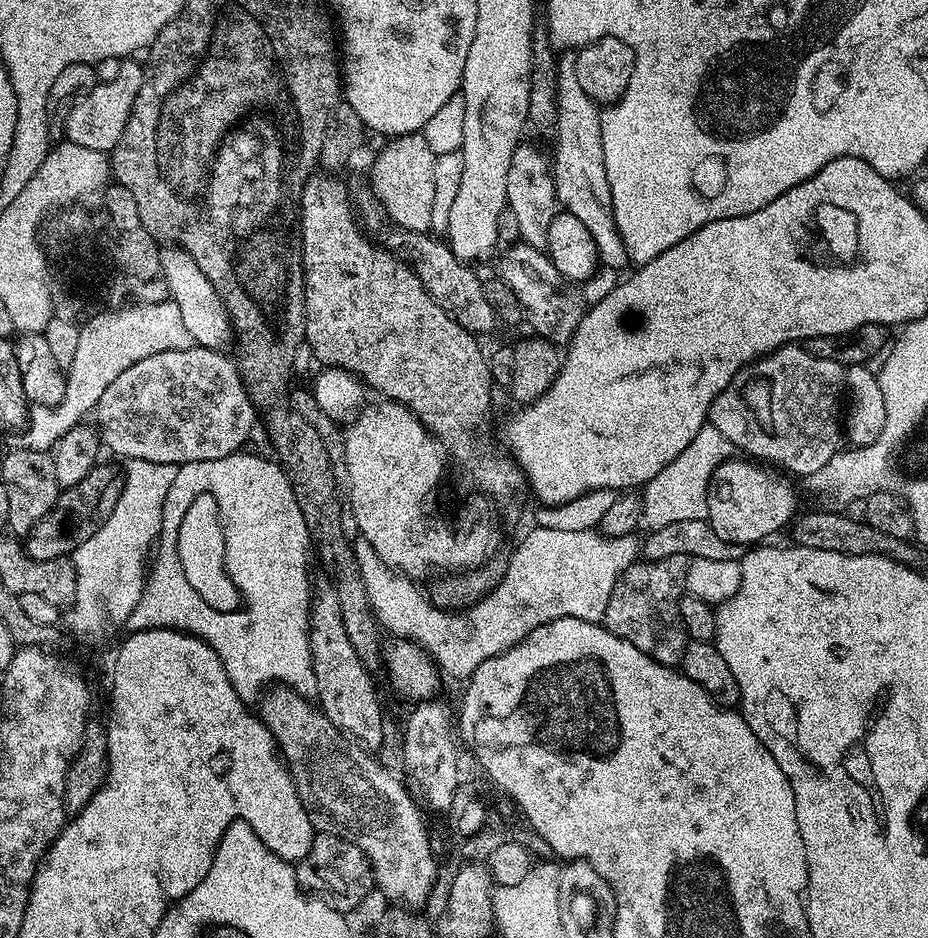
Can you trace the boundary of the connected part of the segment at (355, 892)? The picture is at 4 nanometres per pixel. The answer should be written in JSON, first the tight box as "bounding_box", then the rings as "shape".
{"bounding_box":[295,835,374,914],"shape":[[[313,835],[310,850],[295,865],[295,870],[296,881],[305,893],[315,894],[341,914],[348,914],[374,892],[372,867],[364,852],[337,836]]]}

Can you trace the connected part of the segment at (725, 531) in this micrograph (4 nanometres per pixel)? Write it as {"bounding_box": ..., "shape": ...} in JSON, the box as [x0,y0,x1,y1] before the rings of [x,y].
{"bounding_box":[707,459,798,546],"shape":[[[736,459],[723,460],[714,470],[708,487],[707,521],[718,538],[731,544],[756,546],[763,541],[760,540],[763,536],[772,536],[779,528],[787,529],[793,523],[798,512],[796,492],[783,480],[783,475],[751,459]]]}

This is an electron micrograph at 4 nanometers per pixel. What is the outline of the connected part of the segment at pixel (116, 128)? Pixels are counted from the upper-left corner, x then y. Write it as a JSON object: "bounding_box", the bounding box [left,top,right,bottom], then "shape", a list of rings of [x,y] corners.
{"bounding_box":[63,58,144,154],"shape":[[[132,58],[125,59],[119,65],[121,68],[109,80],[101,79],[91,85],[85,91],[83,98],[63,117],[64,136],[71,143],[87,146],[90,150],[98,150],[105,154],[111,153],[115,148],[122,138],[122,130],[126,130],[134,98],[138,98],[138,90],[142,90],[144,81],[144,68],[136,65],[134,61]]]}

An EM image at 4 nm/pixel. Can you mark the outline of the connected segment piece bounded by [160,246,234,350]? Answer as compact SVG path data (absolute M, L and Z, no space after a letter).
M180 246L161 247L160 270L165 286L168 287L168 295L178 306L182 313L182 319L186 330L190 330L190 338L193 345L202 348L214 348L224 350L233 343L234 333L232 330L232 319L228 316L226 306L222 298L211 285L206 274L198 268L198 263L190 253L184 251Z

